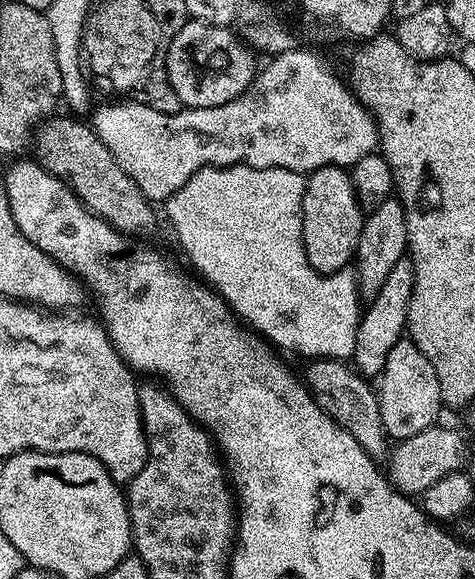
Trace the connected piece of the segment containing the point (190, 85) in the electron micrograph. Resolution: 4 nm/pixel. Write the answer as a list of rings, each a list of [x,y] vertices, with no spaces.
[[[189,19],[187,24],[171,38],[166,65],[175,100],[188,108],[221,106],[255,82],[256,53],[248,48],[230,27],[221,24],[204,24]]]

